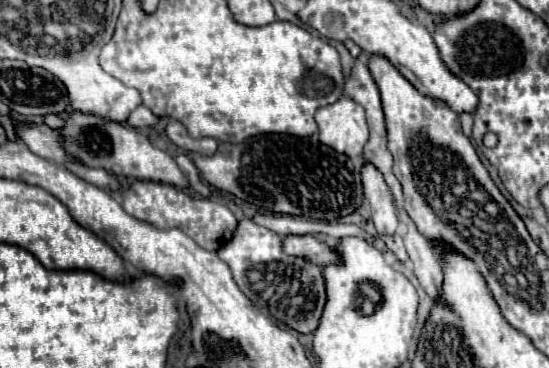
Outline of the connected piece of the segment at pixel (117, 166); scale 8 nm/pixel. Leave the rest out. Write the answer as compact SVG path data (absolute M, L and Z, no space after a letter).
M73 112L67 118L67 126L61 128L61 132L65 134L63 144L65 144L67 152L87 166L105 168L107 172L113 172L119 178L131 176L131 178L139 178L139 180L155 180L155 182L171 184L181 190L189 188L189 180L181 172L177 162L167 152L151 146L147 136L135 132L135 128L129 128L119 122L107 122L105 118L95 116L95 114Z

